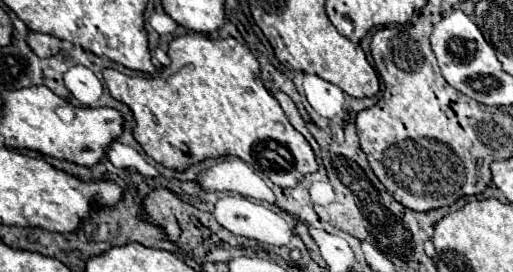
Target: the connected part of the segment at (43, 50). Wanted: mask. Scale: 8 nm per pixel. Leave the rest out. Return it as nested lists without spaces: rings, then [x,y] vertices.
[[[30,33],[28,35],[28,45],[38,57],[52,57],[60,51],[62,41],[52,37],[52,35],[44,35],[44,33]]]

